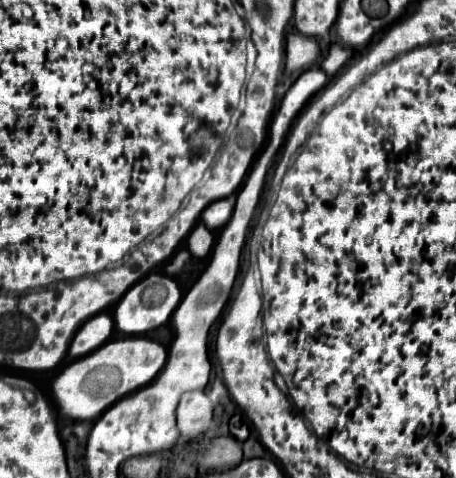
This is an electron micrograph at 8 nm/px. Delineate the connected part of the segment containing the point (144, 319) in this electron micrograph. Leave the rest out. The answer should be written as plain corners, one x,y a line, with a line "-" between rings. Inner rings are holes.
151,273
123,295
123,299
119,301
119,305
115,309
115,325
117,325
119,331
129,333
129,335
147,333
147,331
157,329
159,325
163,325
173,315
179,301
181,301
179,285
167,275

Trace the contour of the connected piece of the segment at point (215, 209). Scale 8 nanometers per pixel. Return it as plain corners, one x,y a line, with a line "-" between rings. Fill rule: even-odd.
219,199
215,203
211,203
203,215
201,215
201,221
207,225
207,229
211,231
219,231
227,225
231,213
233,213
233,207
235,207
235,199
231,203
231,199

